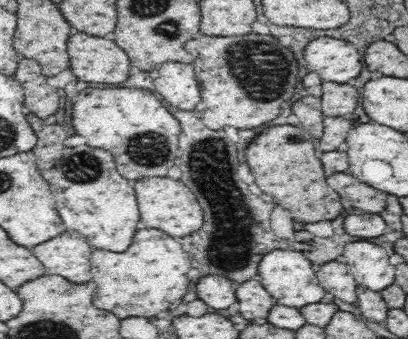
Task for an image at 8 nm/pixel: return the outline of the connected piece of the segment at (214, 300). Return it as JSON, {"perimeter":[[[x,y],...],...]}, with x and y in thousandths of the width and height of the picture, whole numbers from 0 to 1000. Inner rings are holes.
{"perimeter":[[[493,817],[483,835],[483,870],[522,912],[556,912],[576,894],[576,853],[571,835],[554,817]]]}

